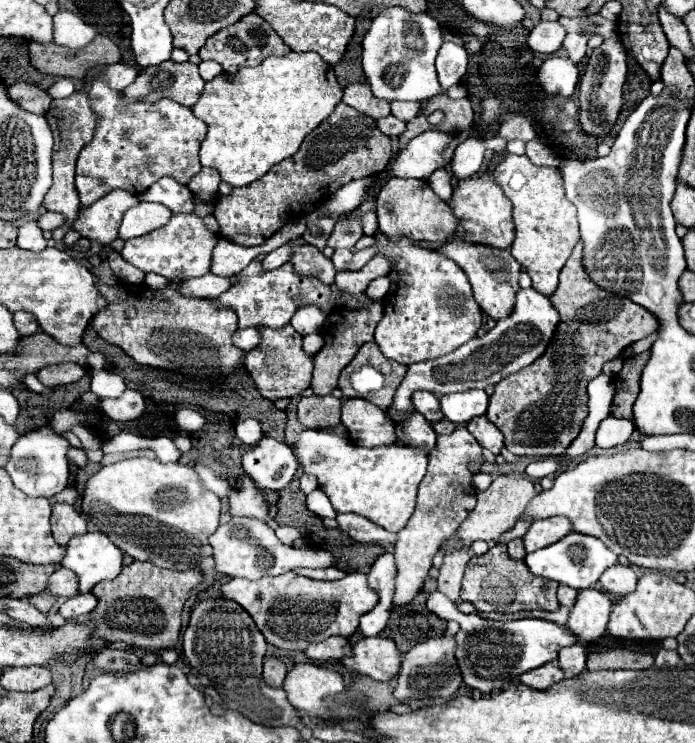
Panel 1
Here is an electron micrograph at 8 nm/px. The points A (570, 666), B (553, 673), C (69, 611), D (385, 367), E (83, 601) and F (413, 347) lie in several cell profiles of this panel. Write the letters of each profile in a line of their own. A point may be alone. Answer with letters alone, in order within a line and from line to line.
A
B
C E
D
F

